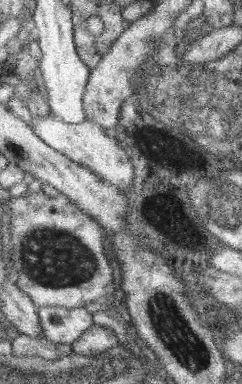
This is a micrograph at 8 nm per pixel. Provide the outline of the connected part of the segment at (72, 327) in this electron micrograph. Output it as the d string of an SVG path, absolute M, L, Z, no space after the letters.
M40 307L38 314L41 316L44 339L55 344L72 344L95 324L93 314L87 312L85 307Z

